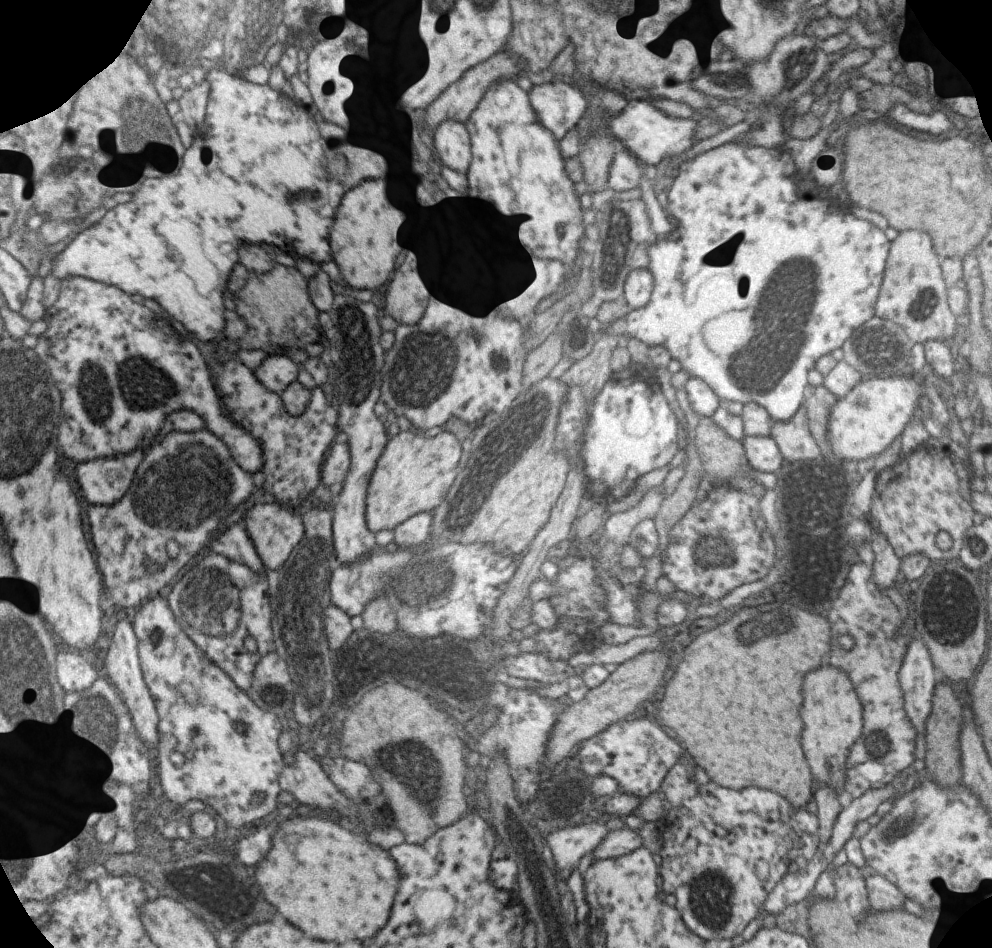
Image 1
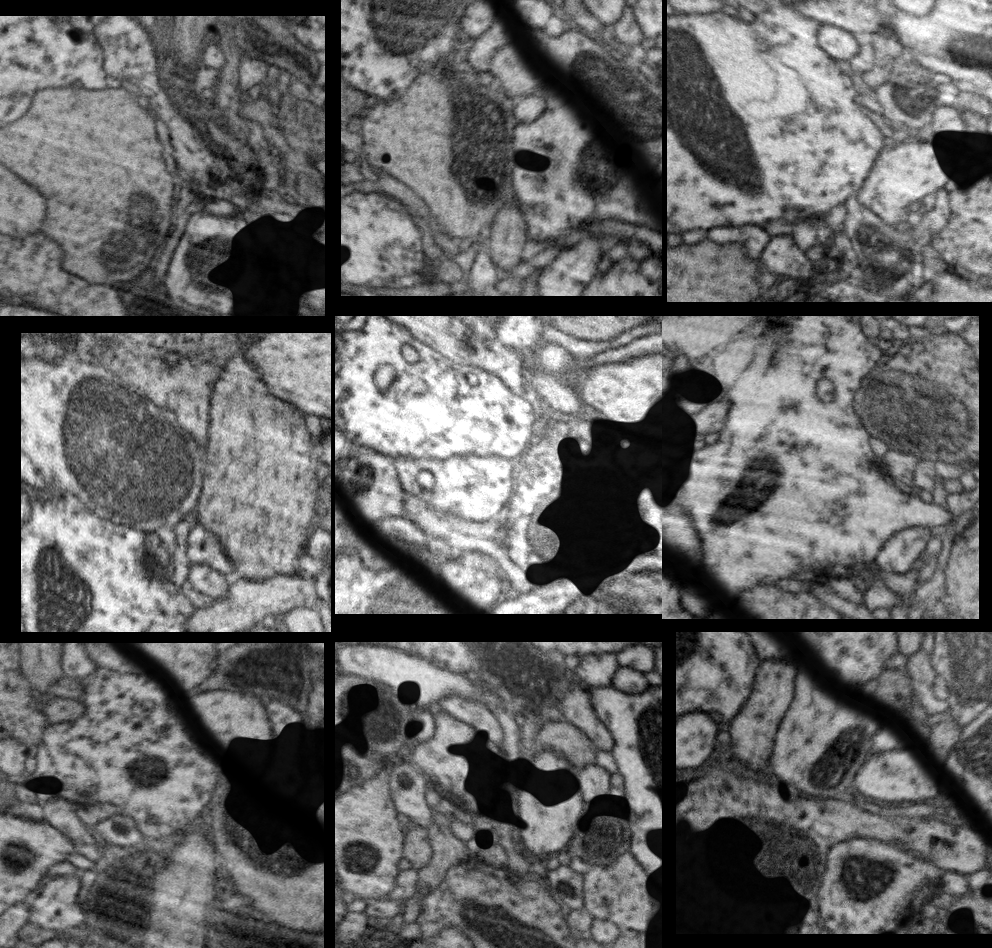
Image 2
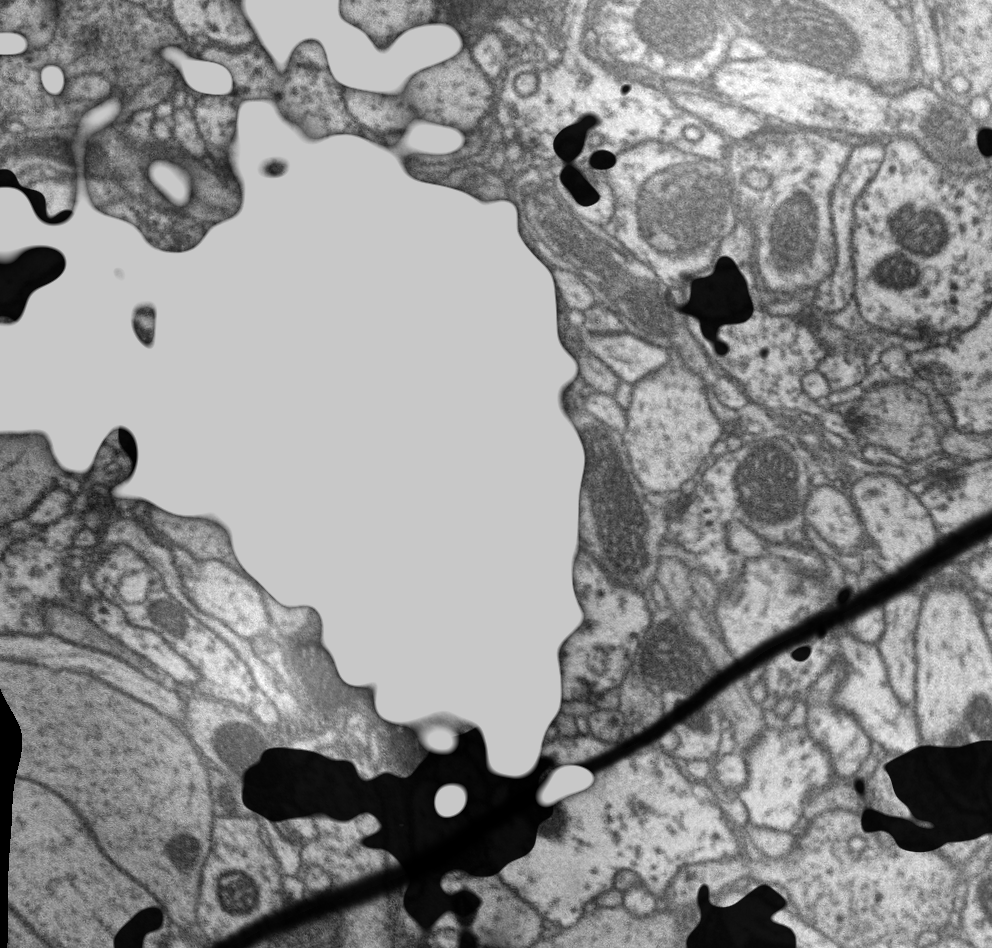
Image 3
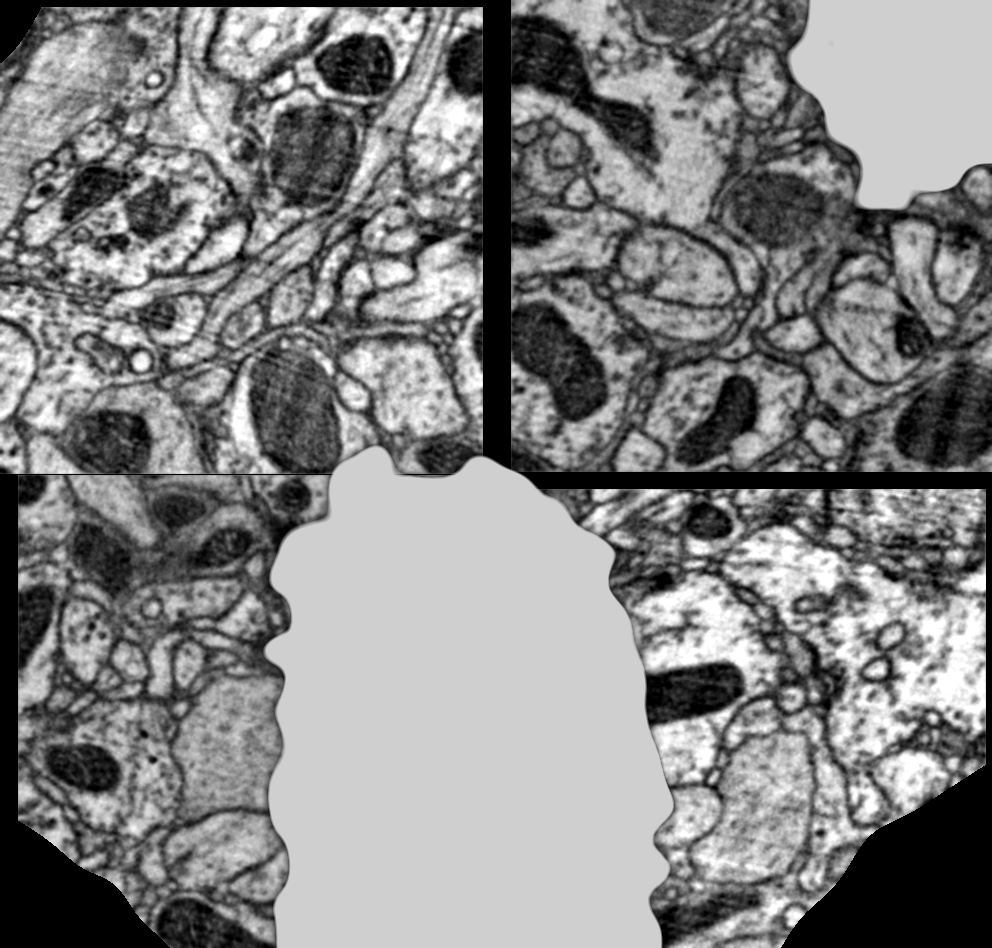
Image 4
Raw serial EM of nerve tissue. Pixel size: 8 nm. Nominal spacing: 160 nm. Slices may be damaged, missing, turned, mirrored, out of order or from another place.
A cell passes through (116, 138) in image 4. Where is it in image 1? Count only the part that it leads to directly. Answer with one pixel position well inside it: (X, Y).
(75, 673)

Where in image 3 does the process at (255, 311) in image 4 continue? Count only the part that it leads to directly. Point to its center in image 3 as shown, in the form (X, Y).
(575, 294)

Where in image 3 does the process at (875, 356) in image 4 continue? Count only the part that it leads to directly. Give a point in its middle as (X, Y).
(957, 681)

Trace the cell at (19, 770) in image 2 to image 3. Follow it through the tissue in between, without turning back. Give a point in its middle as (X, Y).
(184, 124)

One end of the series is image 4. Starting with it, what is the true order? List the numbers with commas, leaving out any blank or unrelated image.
4, 2, 1, 3

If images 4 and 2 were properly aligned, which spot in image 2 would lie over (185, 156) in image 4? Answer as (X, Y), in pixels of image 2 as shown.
(518, 410)

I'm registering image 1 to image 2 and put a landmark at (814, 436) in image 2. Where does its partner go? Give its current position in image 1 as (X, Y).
(223, 184)

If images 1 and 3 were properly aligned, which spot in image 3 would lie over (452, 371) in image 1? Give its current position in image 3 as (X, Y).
(738, 523)

